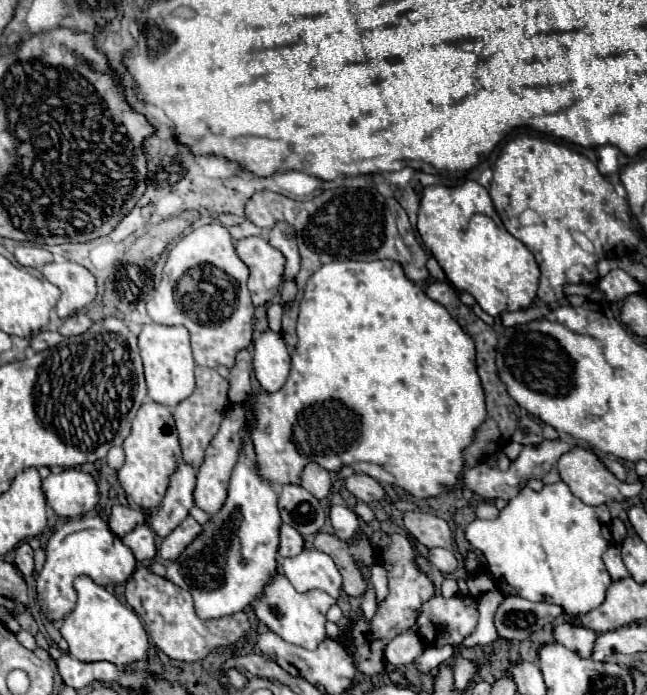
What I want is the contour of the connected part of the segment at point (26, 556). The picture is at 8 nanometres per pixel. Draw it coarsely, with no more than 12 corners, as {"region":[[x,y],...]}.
{"region":[[28,543],[16,549],[14,565],[28,577],[34,573],[34,551]]}

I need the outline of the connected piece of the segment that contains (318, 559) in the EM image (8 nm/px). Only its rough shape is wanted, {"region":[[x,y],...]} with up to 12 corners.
{"region":[[316,549],[284,559],[298,591],[340,597],[342,577],[332,557]]}

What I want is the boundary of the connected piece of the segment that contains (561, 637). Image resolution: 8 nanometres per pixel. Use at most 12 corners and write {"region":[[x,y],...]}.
{"region":[[562,623],[554,639],[590,659],[596,633],[586,627]]}

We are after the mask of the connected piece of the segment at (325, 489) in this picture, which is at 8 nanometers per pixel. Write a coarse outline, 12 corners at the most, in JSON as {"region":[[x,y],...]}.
{"region":[[318,463],[306,465],[300,485],[316,499],[332,487],[330,473]]}

